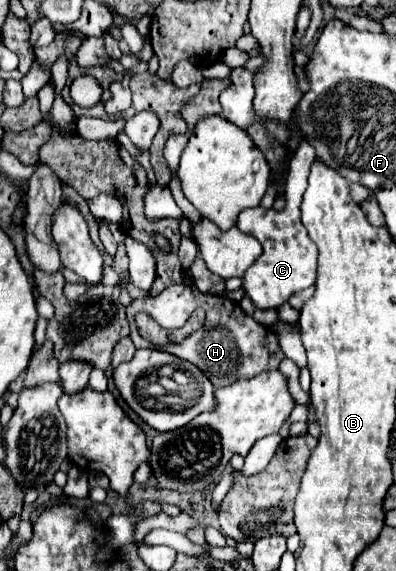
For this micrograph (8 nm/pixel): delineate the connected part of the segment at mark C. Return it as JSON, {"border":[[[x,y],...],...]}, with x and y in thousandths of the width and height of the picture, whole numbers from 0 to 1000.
{"border":[[[755,252],[725,305],[725,361],[705,371],[694,364],[669,368],[664,361],[624,364],[604,375],[598,396],[609,406],[634,410],[664,431],[664,445],[634,469],[624,469],[614,483],[614,508],[639,525],[649,539],[705,539],[725,522],[750,511],[790,501],[795,494],[795,462],[801,462],[801,434],[775,413],[775,403],[760,392],[760,343],[775,329],[780,294],[795,284],[795,270],[785,266],[780,252]]]}

